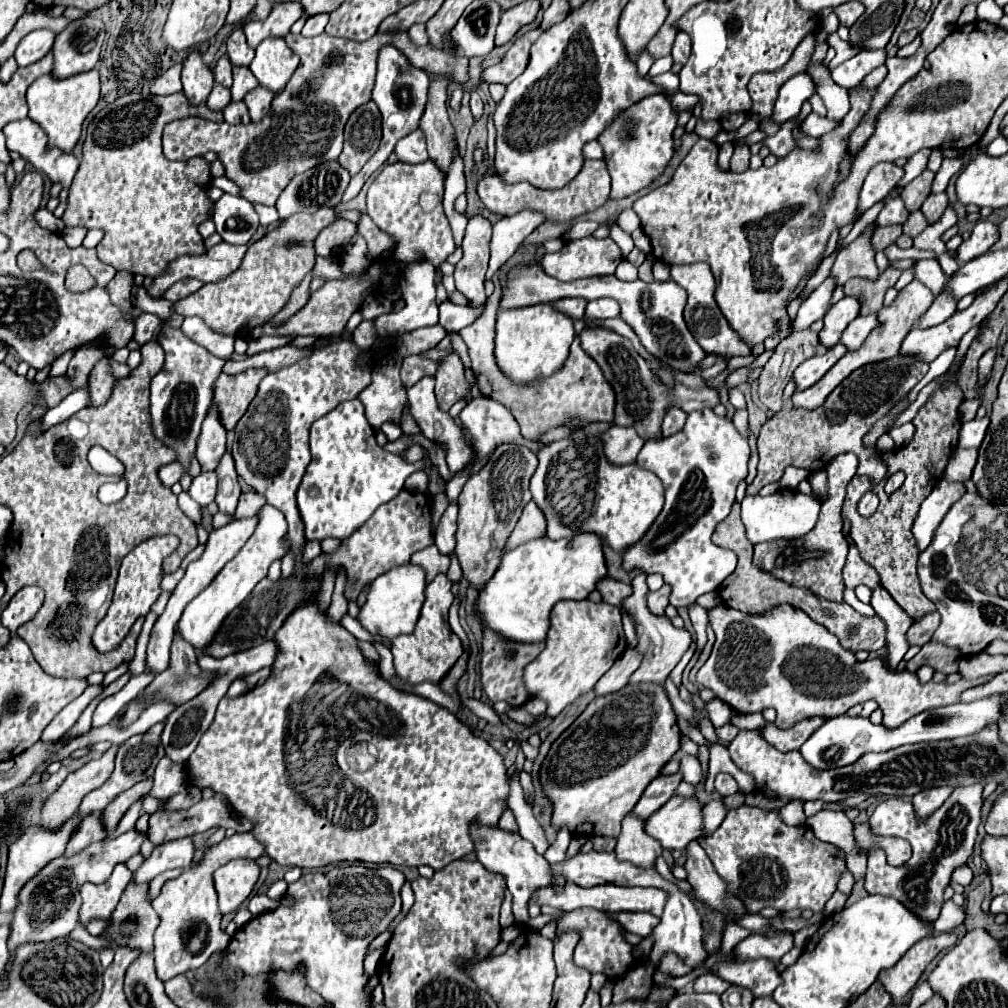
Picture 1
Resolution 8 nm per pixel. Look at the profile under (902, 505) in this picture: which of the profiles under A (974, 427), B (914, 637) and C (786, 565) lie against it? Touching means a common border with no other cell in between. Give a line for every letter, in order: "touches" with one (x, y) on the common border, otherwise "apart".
A: touches (958, 434)
B: touches (925, 615)
C: touches (845, 495)

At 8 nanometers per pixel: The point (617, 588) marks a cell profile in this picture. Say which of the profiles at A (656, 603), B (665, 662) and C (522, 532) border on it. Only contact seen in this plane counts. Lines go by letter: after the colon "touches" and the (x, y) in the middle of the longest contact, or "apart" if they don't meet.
A: apart
B: touches (627, 595)
C: apart

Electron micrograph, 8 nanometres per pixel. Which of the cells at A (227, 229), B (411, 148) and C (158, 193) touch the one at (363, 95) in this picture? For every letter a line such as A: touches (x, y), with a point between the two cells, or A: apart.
A: touches (246, 199)
B: apart
C: touches (176, 120)

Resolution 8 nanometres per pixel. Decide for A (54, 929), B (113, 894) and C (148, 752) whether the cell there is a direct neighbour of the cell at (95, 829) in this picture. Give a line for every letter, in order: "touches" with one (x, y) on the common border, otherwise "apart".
A: touches (82, 850)
B: apart
C: touches (90, 814)

